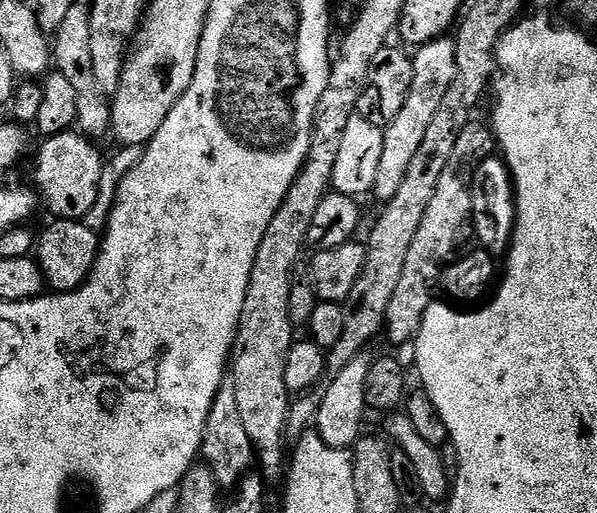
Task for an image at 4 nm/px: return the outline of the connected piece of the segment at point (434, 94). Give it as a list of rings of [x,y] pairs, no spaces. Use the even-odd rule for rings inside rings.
[[[452,37],[431,39],[426,44],[417,46],[412,55],[414,65],[414,81],[410,89],[410,97],[406,97],[406,105],[402,113],[394,117],[389,127],[383,128],[384,145],[382,162],[378,165],[378,177],[374,195],[380,201],[392,199],[406,178],[406,169],[410,169],[410,161],[418,154],[422,141],[426,138],[426,128],[430,125],[442,101],[446,101],[446,93],[450,93],[450,85],[454,85],[454,73],[458,73],[456,64],[456,41]]]

